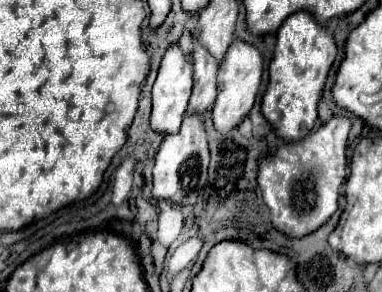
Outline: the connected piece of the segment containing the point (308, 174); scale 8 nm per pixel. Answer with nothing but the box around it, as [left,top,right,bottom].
[257,115,351,237]

